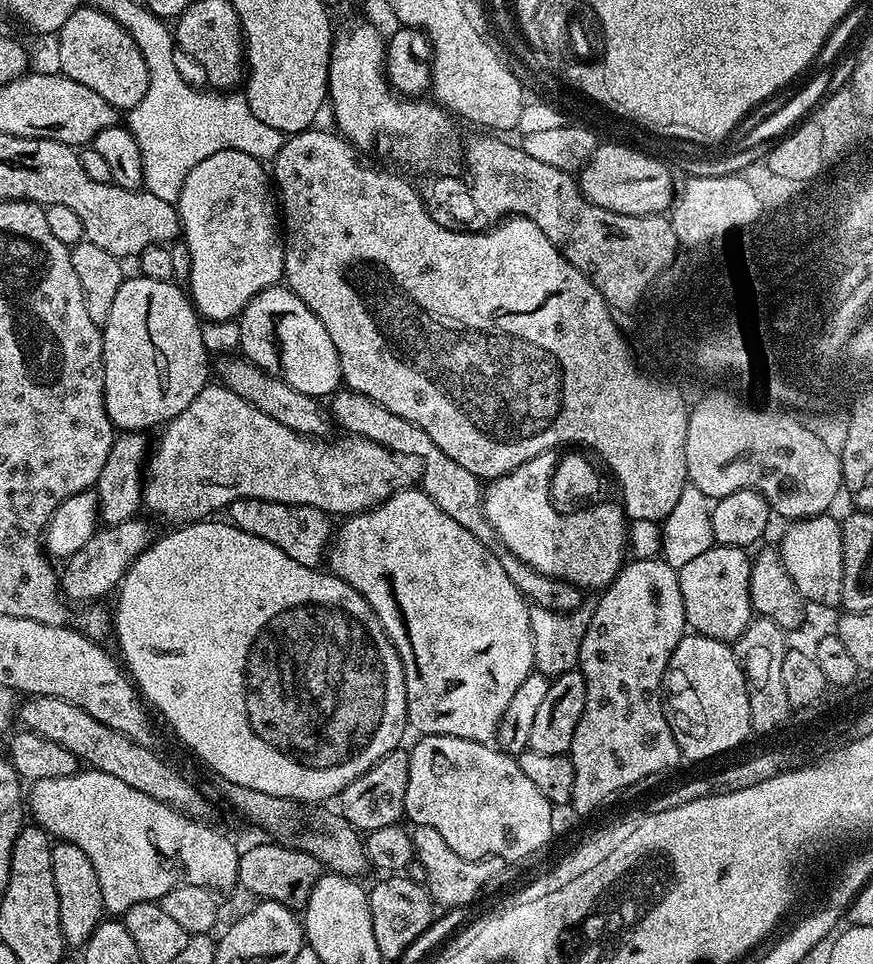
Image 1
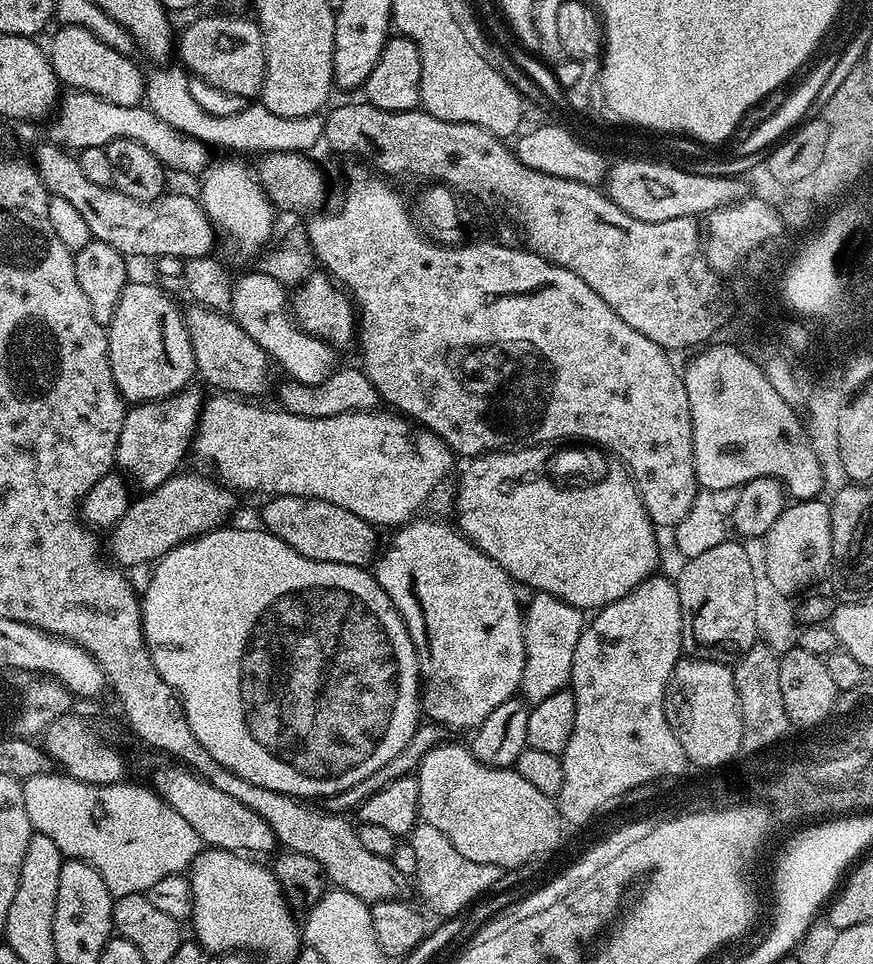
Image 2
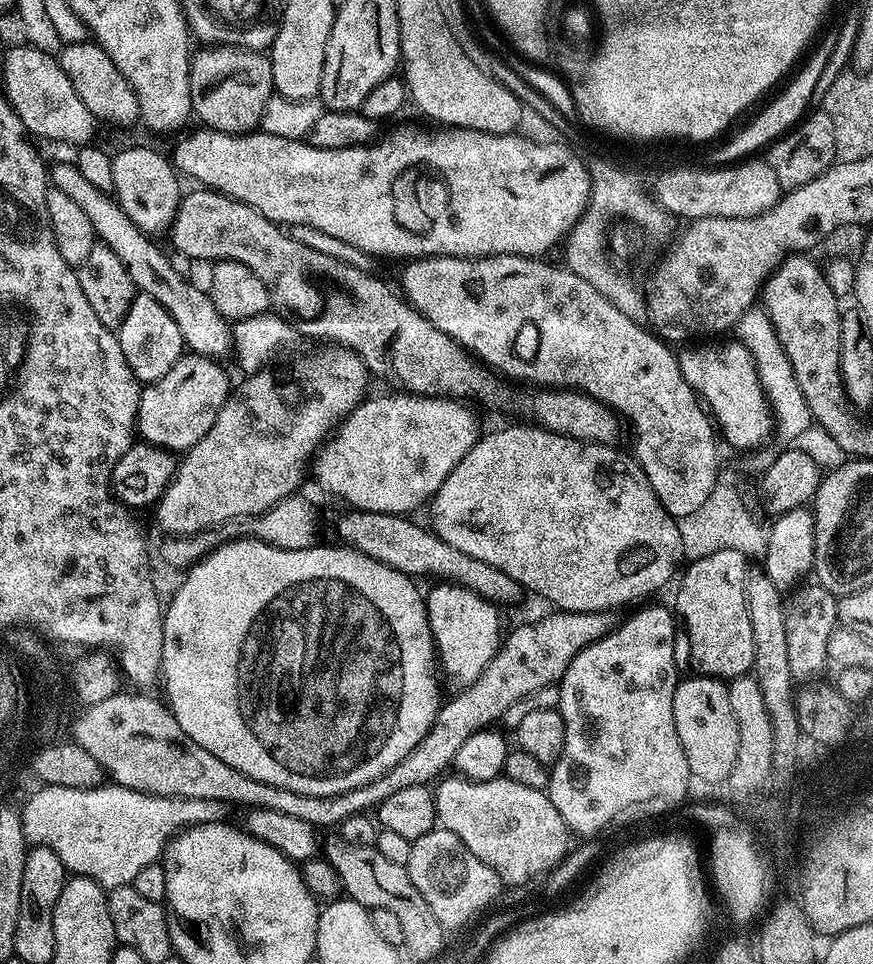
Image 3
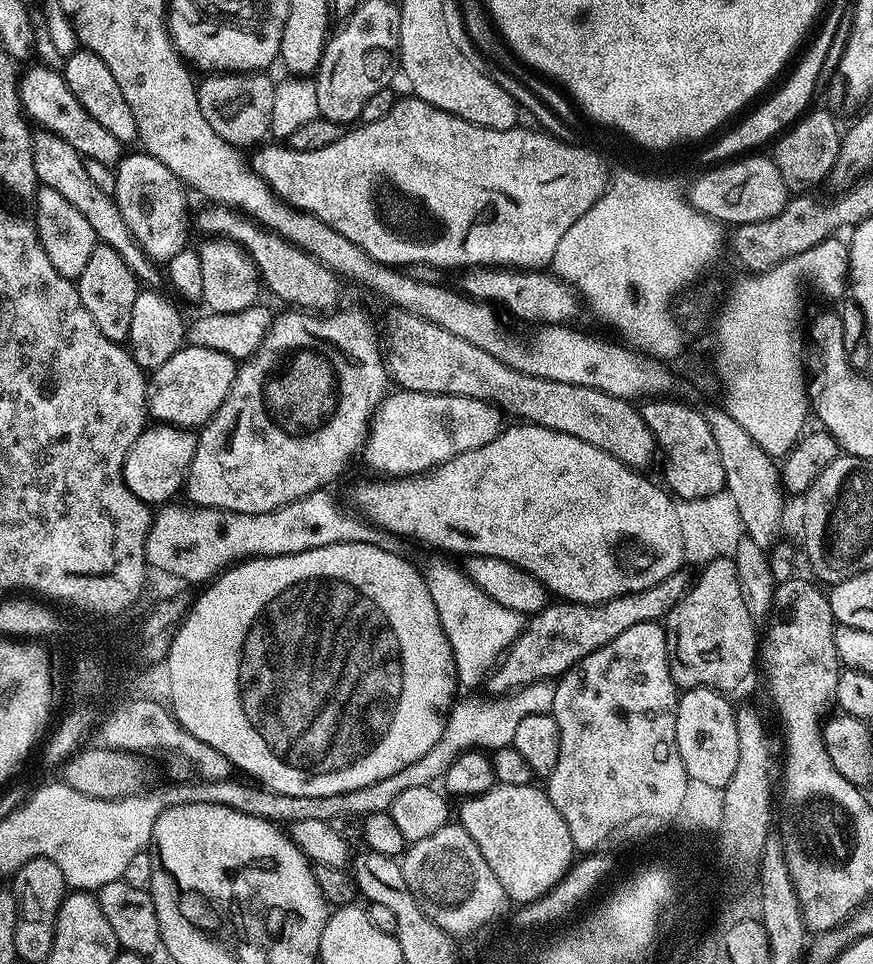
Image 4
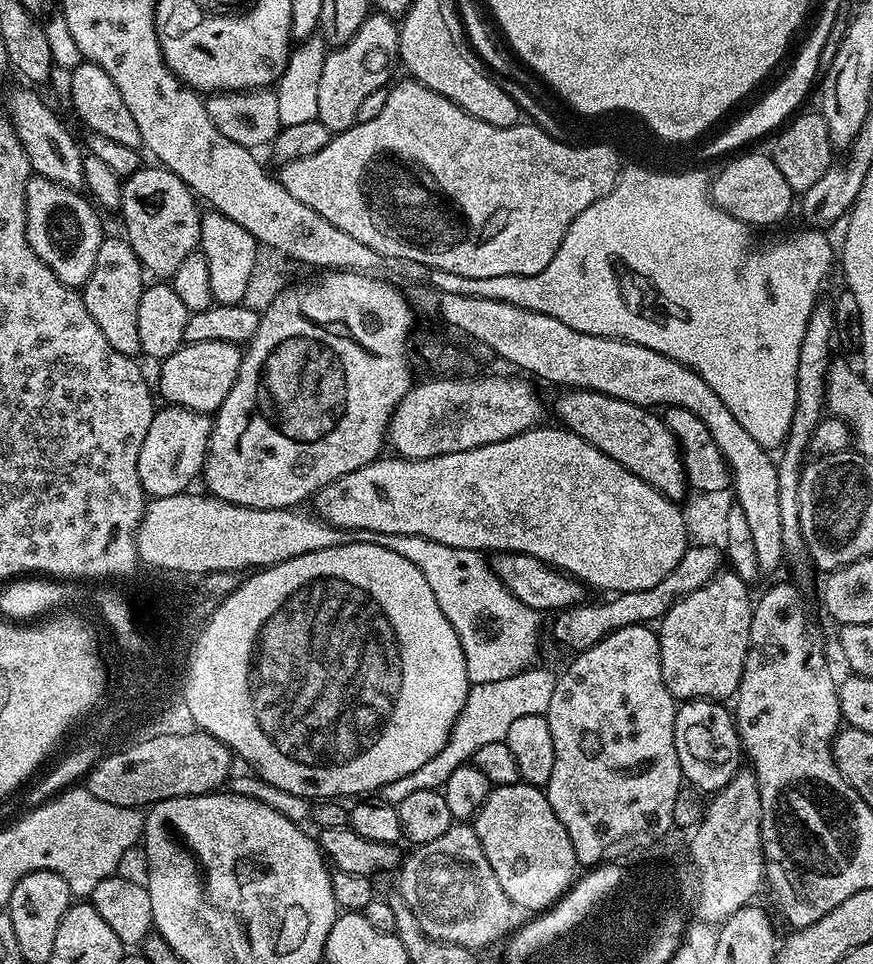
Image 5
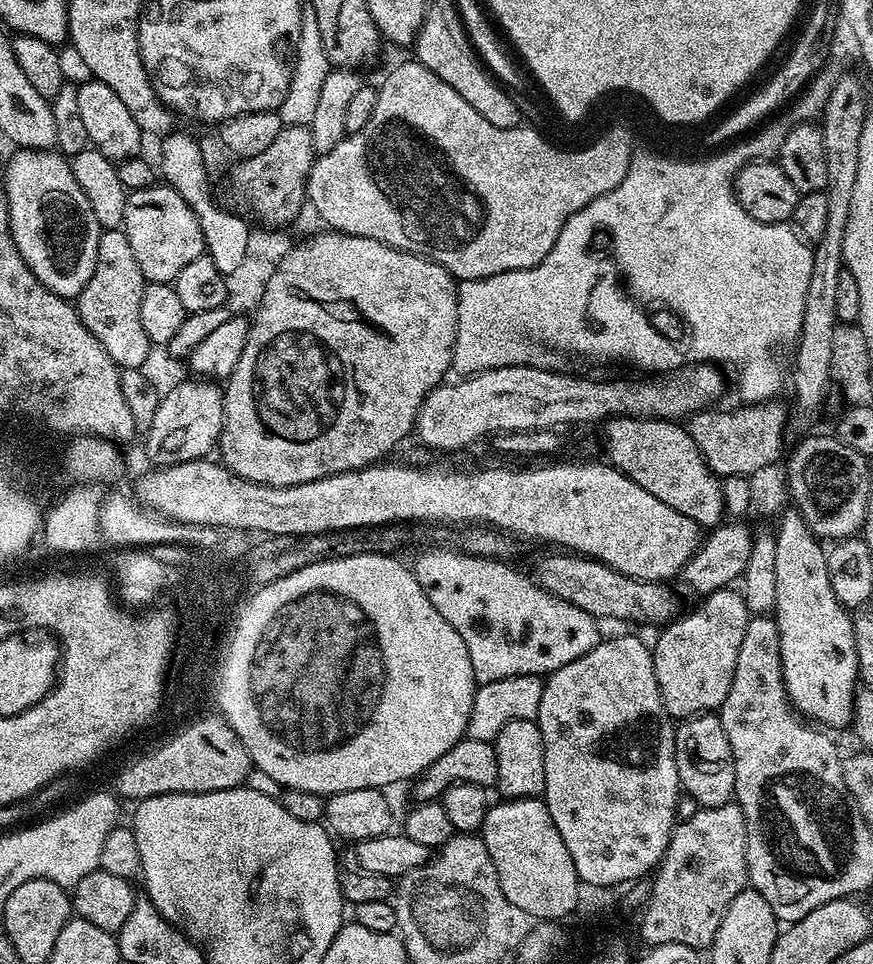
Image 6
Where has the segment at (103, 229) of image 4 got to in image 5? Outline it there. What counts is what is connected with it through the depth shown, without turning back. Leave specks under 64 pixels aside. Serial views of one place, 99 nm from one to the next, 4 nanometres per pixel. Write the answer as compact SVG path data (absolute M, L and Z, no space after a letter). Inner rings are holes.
M24 88L9 94L6 107L8 117L12 120L14 130L18 134L18 142L22 142L22 146L26 150L26 158L30 162L33 173L52 182L58 182L67 188L83 189L84 156L82 148L80 152L71 130L48 109L47 102L36 93L39 91Z

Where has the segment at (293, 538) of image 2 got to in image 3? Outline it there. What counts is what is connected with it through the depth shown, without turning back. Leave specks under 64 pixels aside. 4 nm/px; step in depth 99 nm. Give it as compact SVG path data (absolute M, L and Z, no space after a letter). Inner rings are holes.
M344 510L336 520L336 536L341 545L374 558L391 568L397 568L410 577L440 576L443 581L459 584L477 592L485 600L491 600L500 606L516 604L522 597L522 589L510 574L502 574L494 566L482 562L478 558L470 558L462 554L462 550L454 550L435 531L415 524L407 515L395 516L385 512L362 512L359 510Z

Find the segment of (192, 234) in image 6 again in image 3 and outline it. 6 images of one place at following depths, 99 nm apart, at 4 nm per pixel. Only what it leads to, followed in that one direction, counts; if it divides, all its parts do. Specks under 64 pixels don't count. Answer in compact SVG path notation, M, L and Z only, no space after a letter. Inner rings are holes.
M124 148L112 156L114 166L114 186L112 192L120 209L142 231L157 234L169 227L180 205L182 195L181 177L171 159L152 148Z

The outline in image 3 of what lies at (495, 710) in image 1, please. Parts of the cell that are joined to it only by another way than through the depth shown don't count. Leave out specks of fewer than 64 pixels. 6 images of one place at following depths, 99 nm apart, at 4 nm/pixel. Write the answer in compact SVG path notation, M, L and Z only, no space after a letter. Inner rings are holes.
M457 583L437 584L437 588L426 592L426 611L439 667L442 672L444 667L445 674L450 679L457 680L460 683L458 685L473 685L486 670L489 662L496 657L502 645L501 609L491 600L485 600L479 593Z

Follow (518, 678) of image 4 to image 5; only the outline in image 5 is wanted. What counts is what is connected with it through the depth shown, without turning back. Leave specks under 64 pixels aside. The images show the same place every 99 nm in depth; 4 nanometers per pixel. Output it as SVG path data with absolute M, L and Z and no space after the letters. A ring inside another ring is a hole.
M692 544L682 554L678 566L674 566L674 570L670 570L670 574L666 574L666 578L662 578L662 582L658 582L658 586L650 586L646 590L634 590L633 592L618 592L604 598L601 604L585 602L576 605L575 608L557 611L554 616L556 621L552 624L552 636L562 647L569 648L569 653L585 652L587 648L594 646L602 638L606 638L610 633L622 630L626 626L635 624L648 626L653 622L659 622L674 605L682 598L686 598L686 594L706 586L706 582L713 580L721 568L722 552L719 547L711 544Z

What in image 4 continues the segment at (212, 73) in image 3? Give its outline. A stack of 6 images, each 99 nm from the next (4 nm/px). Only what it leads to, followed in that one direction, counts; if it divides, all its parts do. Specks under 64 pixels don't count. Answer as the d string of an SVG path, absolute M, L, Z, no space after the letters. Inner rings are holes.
M264 70L259 72L223 71L219 74L205 75L208 77L204 81L202 79L199 81L196 89L198 106L202 106L202 114L206 122L210 122L210 130L214 130L214 134L218 134L235 148L247 150L250 147L251 149L269 139L276 84L268 75L269 73Z

